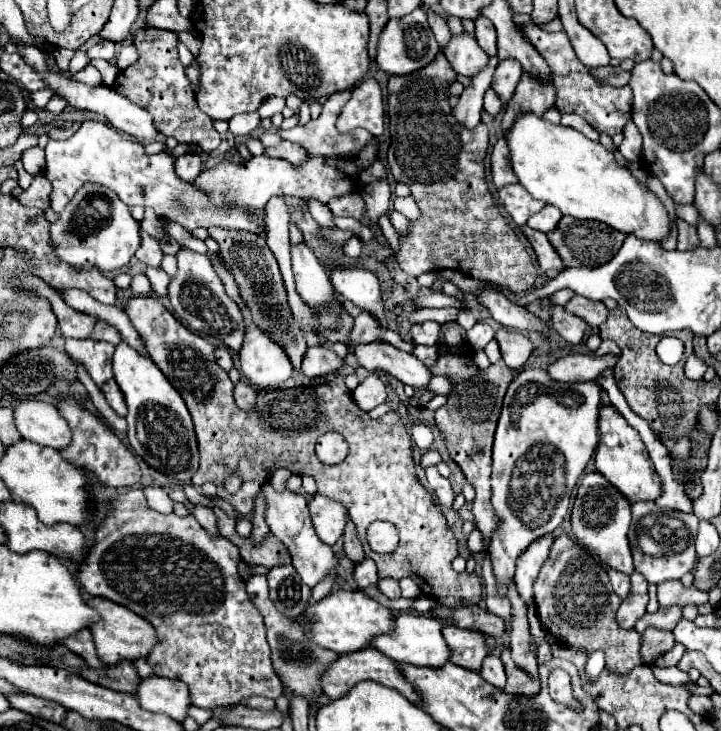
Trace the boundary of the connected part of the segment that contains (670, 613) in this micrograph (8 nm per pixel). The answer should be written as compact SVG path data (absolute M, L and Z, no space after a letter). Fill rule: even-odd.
M660 607L656 613L646 613L638 623L636 623L636 631L642 633L646 627L654 625L658 629L666 629L672 631L676 627L676 623L682 619L682 607Z

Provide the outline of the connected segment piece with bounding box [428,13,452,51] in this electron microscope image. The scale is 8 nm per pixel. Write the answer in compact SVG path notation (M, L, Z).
M428 13L428 21L430 21L430 29L434 31L436 41L438 41L438 45L440 45L440 51L444 51L444 47L448 45L448 39L452 37L448 25L446 25L440 17L436 17L434 13Z

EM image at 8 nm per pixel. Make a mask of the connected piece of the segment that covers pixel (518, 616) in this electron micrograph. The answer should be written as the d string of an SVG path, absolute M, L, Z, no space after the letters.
M514 581L508 583L508 599L512 605L512 619L510 619L510 647L512 647L512 659L518 667L522 667L532 677L538 675L538 661L532 653L532 637L528 631L528 619L526 619L526 603L516 595Z

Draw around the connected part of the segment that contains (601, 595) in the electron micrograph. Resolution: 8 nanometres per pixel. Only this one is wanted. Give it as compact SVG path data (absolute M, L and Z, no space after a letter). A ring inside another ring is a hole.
M562 533L560 537L554 539L550 555L548 555L546 563L542 565L538 579L534 581L534 599L536 599L536 607L538 607L538 617L544 625L544 629L550 635L554 635L560 643L582 649L582 651L586 651L586 655L602 649L606 653L606 667L610 671L622 673L622 675L626 675L628 671L632 671L636 665L642 663L640 635L634 629L620 629L616 623L616 609L620 607L622 599L612 591L612 585L608 583L604 565L590 551L586 551L586 555L584 555L584 549L576 541L572 541L566 533Z

